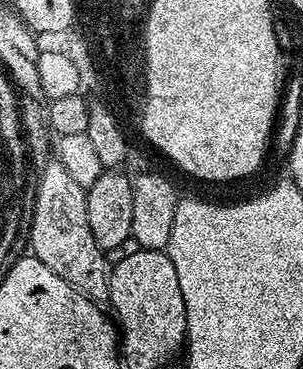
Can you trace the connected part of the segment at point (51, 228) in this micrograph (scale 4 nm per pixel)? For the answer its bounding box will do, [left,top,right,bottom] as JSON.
[30,161,109,305]

